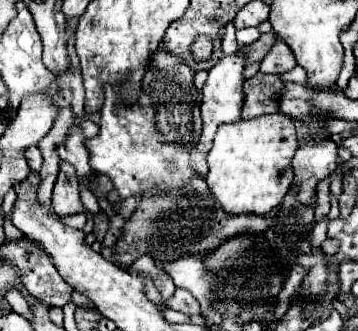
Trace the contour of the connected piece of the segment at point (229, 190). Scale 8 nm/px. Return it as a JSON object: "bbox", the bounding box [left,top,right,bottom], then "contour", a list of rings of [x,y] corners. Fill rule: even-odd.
{"bbox":[207,113,299,215],"contour":[[[283,113],[261,115],[255,119],[241,119],[229,125],[221,125],[215,133],[213,147],[207,153],[207,177],[209,189],[223,211],[227,211],[229,215],[265,215],[273,207],[277,207],[293,183],[295,175],[291,169],[291,159],[297,147],[299,143],[293,119]]]}

